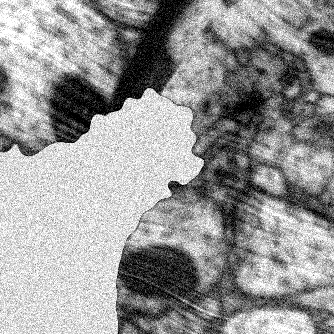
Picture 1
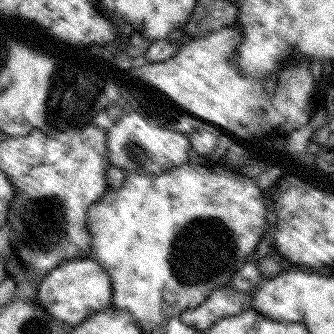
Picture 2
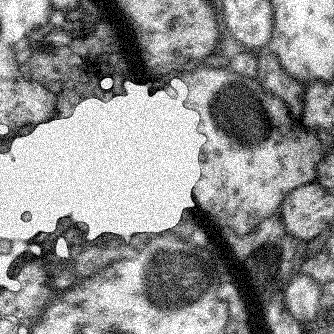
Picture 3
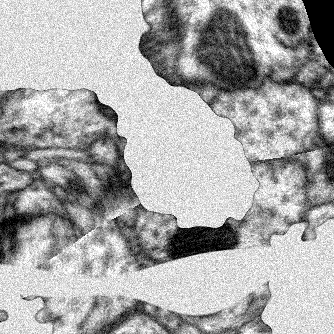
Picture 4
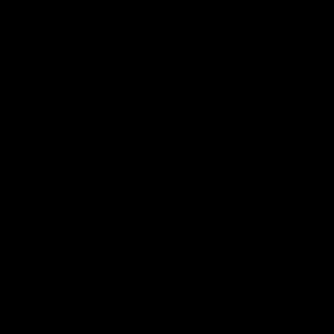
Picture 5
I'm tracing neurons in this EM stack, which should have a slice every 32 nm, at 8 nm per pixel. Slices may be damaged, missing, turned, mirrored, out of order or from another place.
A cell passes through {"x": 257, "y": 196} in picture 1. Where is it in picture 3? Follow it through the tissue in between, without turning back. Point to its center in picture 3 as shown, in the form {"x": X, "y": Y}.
{"x": 157, "y": 27}

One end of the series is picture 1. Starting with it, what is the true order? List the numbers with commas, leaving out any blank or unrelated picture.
1, 3, 2, 4

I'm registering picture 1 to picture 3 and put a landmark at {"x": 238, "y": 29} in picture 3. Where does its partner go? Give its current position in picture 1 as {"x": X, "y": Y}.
{"x": 249, "y": 315}

